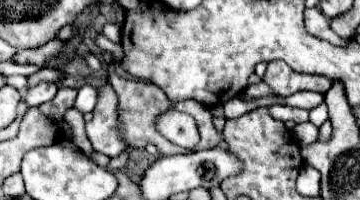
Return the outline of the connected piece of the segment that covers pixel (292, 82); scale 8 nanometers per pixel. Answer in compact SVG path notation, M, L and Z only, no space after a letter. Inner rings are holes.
M271 61L267 65L263 81L271 87L273 95L277 95L277 97L289 97L297 91L317 91L317 93L325 95L327 89L333 85L327 77L297 73L297 71L289 69L287 63L283 63L283 61Z

